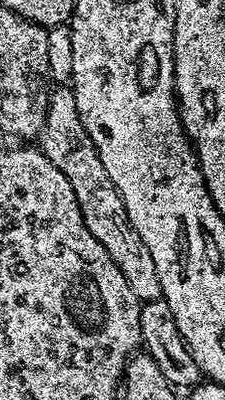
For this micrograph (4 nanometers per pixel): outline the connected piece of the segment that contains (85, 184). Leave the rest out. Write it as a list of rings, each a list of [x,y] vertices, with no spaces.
[[[64,89],[50,92],[45,125],[39,134],[37,146],[45,157],[49,157],[49,161],[53,161],[53,165],[57,165],[57,169],[61,169],[61,173],[65,173],[69,185],[73,185],[81,217],[89,233],[93,233],[93,237],[105,245],[105,253],[113,257],[113,265],[121,269],[125,281],[129,281],[129,289],[133,289],[135,296],[143,303],[161,299],[161,281],[153,266],[153,253],[149,253],[145,241],[141,241],[137,229],[133,229],[125,201],[121,201],[121,193],[117,193],[113,181],[109,181],[109,173],[105,173],[105,165],[101,165],[97,145],[93,145],[93,137],[89,137],[81,121],[81,113],[77,113],[74,91]]]

